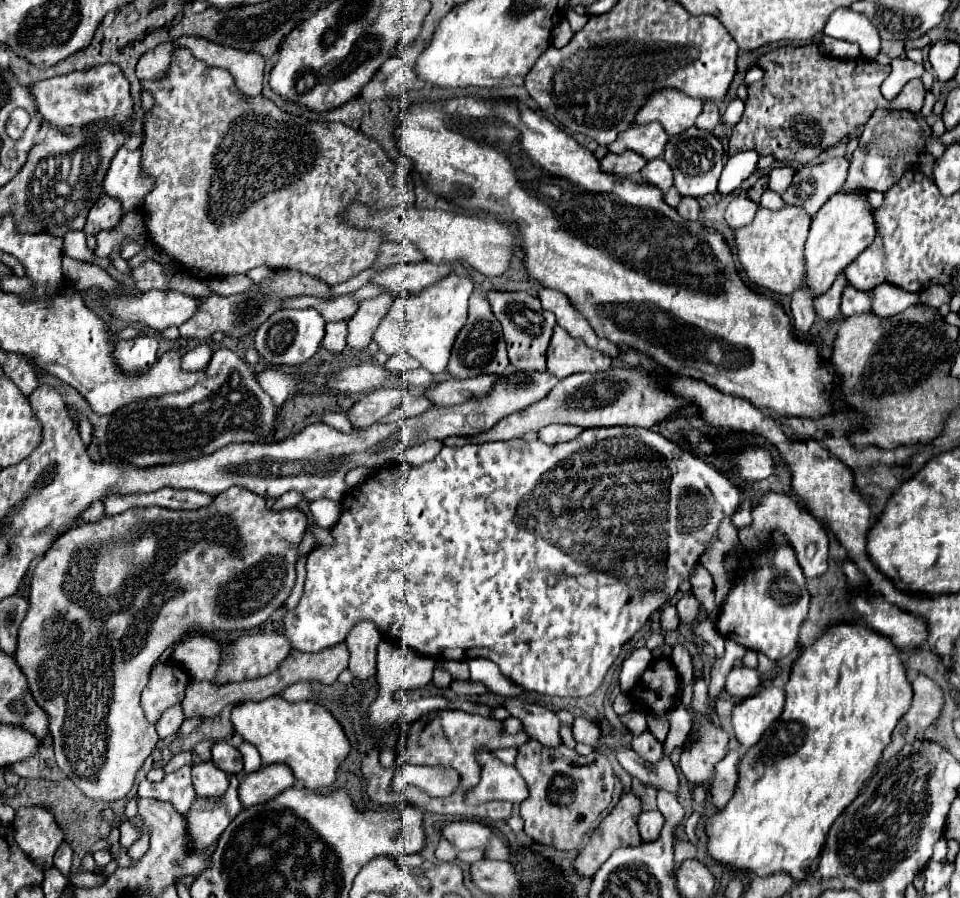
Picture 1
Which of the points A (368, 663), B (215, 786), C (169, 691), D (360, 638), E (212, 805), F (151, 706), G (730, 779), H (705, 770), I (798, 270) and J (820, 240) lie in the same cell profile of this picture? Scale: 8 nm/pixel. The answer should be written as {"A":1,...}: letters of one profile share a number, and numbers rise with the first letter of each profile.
{"A":1,"B":2,"C":3,"D":1,"E":4,"F":3,"G":5,"H":6,"I":7,"J":8}

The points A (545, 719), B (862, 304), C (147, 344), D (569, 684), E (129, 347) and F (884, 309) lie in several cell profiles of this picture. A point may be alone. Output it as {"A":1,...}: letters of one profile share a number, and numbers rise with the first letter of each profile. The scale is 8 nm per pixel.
{"A":1,"B":2,"C":3,"D":4,"E":3,"F":5}

